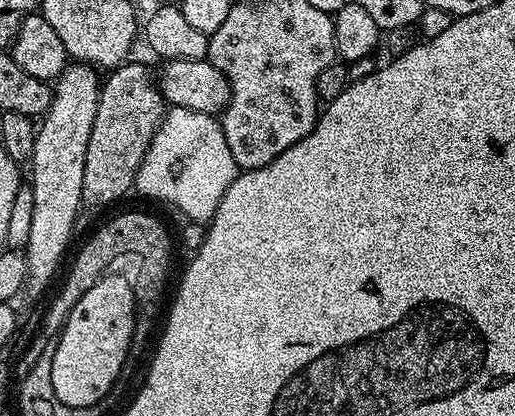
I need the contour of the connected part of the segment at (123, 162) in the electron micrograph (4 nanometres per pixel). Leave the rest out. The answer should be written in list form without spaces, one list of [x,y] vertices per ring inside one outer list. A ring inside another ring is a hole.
[[[123,62],[101,81],[96,106],[96,122],[92,122],[92,138],[88,138],[88,154],[84,154],[84,186],[82,198],[87,205],[110,204],[126,191],[134,188],[134,179],[140,170],[140,162],[162,124],[164,101],[155,77],[142,64]]]

